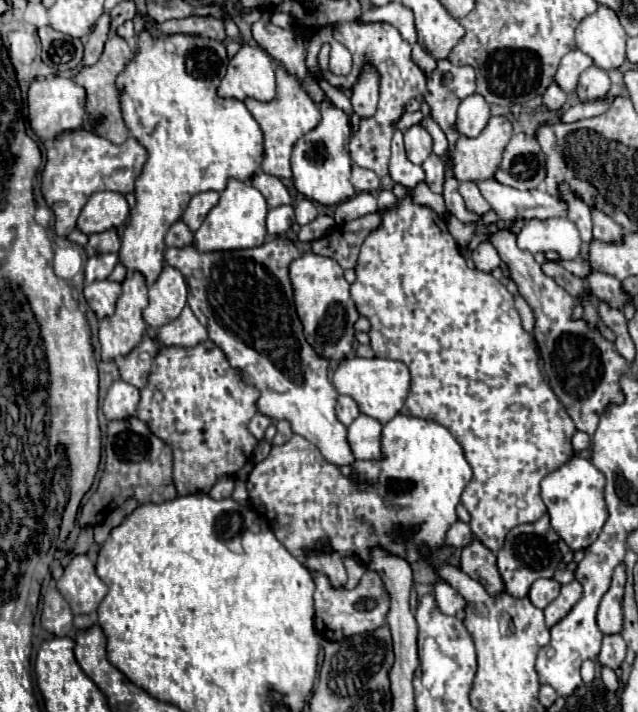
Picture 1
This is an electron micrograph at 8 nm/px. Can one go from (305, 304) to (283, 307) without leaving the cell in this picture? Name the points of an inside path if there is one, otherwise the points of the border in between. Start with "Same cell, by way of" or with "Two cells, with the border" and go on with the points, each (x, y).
Two cells, with the border (300, 255), (289, 267), (289, 277), (294, 291), (296, 316), (299, 316), (303, 324), (303, 333), (307, 343), (311, 345), (319, 357), (332, 362)

